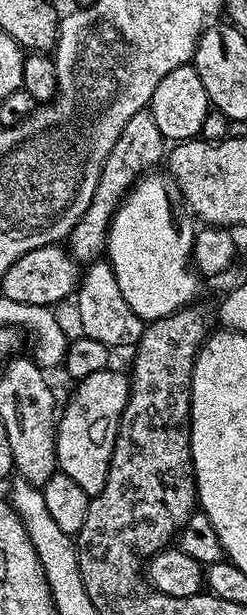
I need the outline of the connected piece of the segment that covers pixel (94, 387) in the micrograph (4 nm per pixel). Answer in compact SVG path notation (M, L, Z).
M106 368L78 379L76 386L79 387L72 392L67 407L64 410L62 407L57 418L55 461L62 474L74 480L86 494L94 496L105 488L109 476L121 416L131 395L131 380L124 371L122 374L119 370Z

